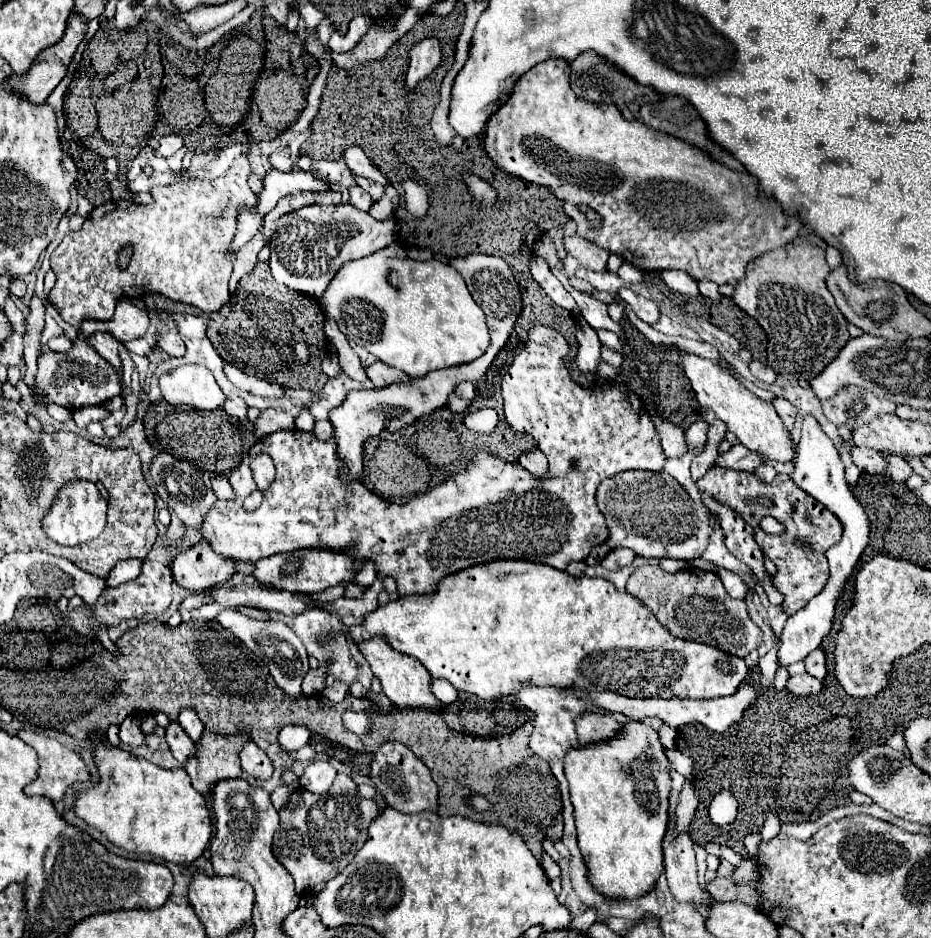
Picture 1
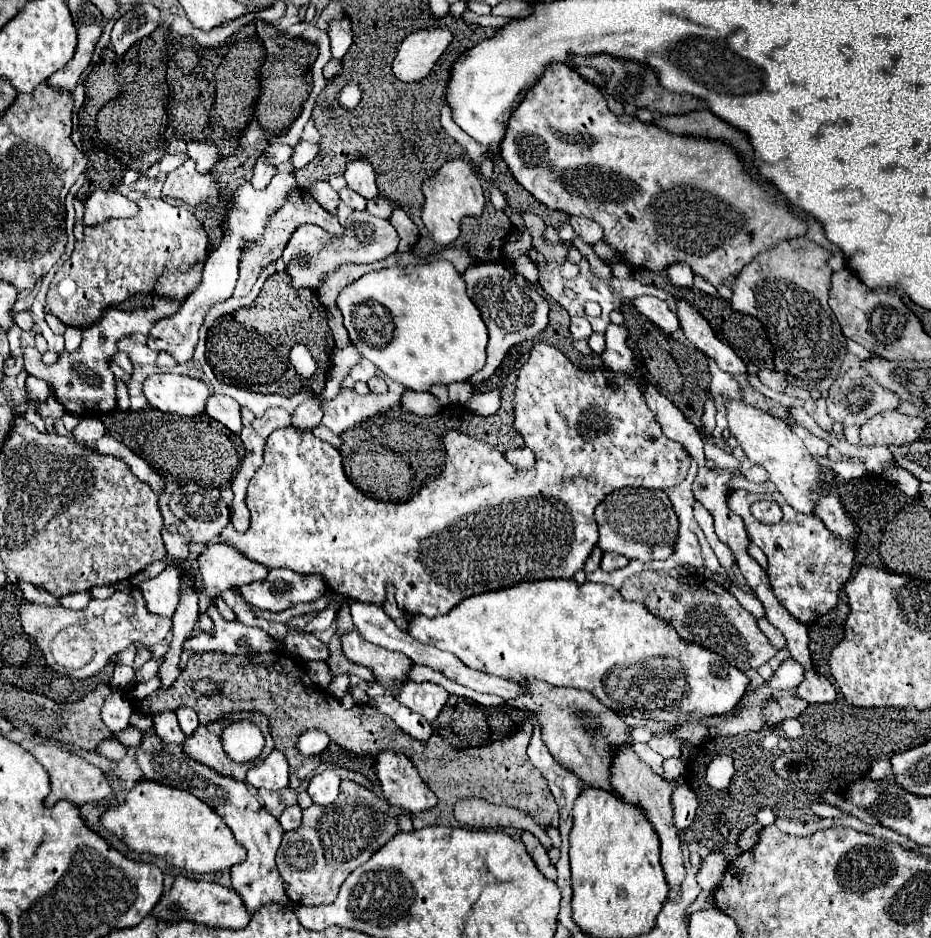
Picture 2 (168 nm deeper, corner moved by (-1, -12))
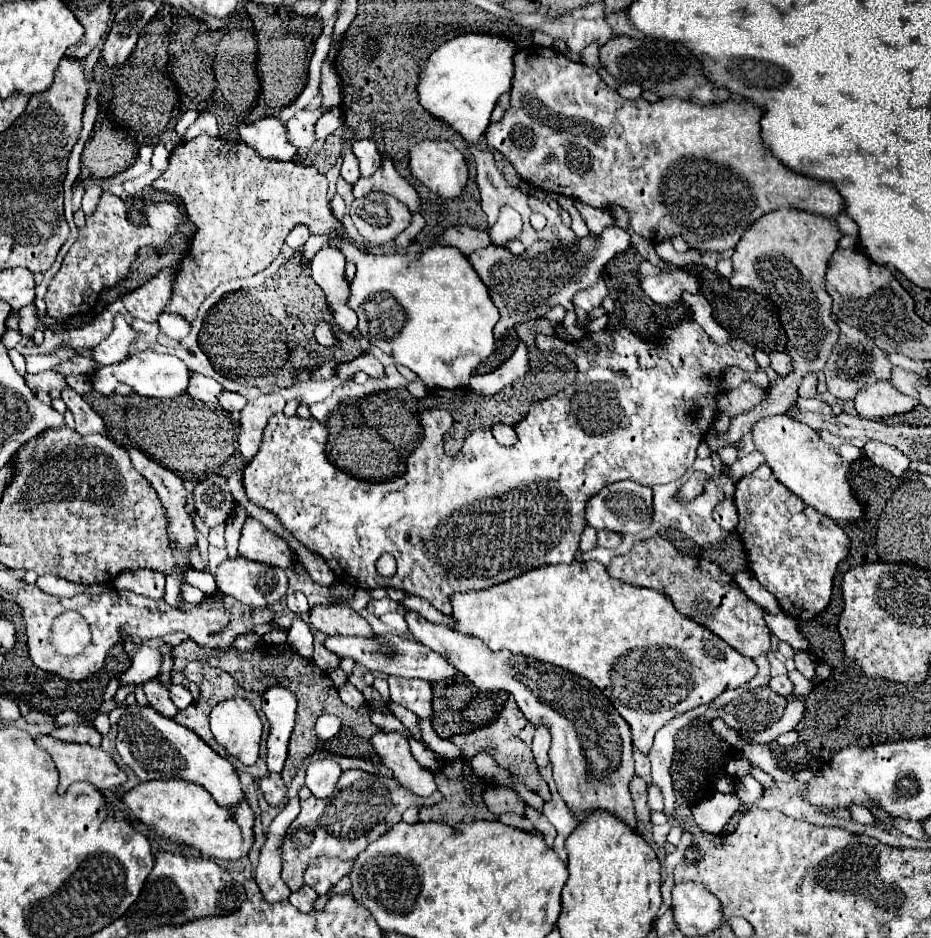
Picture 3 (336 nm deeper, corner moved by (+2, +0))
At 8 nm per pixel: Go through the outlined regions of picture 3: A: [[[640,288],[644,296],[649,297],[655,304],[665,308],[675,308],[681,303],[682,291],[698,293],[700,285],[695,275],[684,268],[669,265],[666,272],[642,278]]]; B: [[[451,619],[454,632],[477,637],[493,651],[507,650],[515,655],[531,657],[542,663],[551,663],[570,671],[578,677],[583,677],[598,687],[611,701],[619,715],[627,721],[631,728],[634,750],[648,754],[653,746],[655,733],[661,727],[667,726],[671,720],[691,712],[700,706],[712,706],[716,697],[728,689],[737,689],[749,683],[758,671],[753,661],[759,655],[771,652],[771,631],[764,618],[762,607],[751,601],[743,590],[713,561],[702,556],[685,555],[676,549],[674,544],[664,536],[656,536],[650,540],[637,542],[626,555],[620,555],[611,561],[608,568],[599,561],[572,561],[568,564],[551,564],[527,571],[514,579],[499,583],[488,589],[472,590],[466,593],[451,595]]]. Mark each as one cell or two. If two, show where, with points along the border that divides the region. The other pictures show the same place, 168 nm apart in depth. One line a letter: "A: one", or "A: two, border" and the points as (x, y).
A: one
B: two, border (608, 568), (607, 571), (622, 582), (647, 586), (662, 593), (683, 615), (753, 659)

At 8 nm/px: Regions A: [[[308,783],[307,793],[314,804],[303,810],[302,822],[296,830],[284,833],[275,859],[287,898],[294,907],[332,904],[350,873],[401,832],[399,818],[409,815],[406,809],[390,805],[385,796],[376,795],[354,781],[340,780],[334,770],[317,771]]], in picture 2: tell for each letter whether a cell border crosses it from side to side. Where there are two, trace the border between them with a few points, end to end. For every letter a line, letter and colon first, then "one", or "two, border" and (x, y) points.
A: two, border (341, 780), (338, 796), (332, 803), (325, 805), (314, 804)

